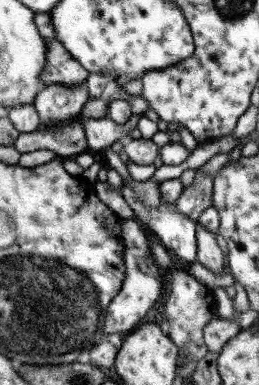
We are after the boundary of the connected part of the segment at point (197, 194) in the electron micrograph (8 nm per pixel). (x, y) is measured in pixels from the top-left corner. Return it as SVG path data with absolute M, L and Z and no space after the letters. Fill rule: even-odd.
M195 171L193 181L179 194L174 201L176 210L186 215L191 221L196 221L198 215L211 206L212 177L203 172Z

